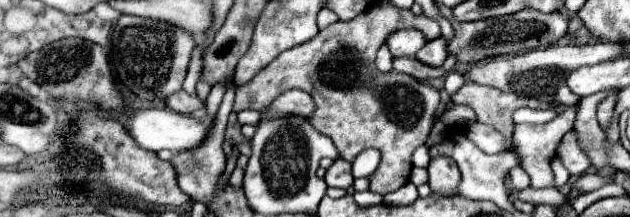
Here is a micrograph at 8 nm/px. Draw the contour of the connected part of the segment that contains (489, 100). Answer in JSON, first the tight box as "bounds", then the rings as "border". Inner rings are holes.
{"bounds":[452,82,554,138],"border":[[[466,82],[454,96],[452,96],[454,104],[466,104],[470,106],[478,120],[482,124],[490,124],[494,126],[504,138],[510,136],[508,130],[508,122],[510,122],[510,114],[520,108],[520,106],[528,106],[528,108],[554,108],[554,102],[542,102],[538,98],[522,98],[516,100],[512,98],[512,94],[508,92],[498,92],[498,88],[486,88],[482,84],[474,84],[474,82]]]}

